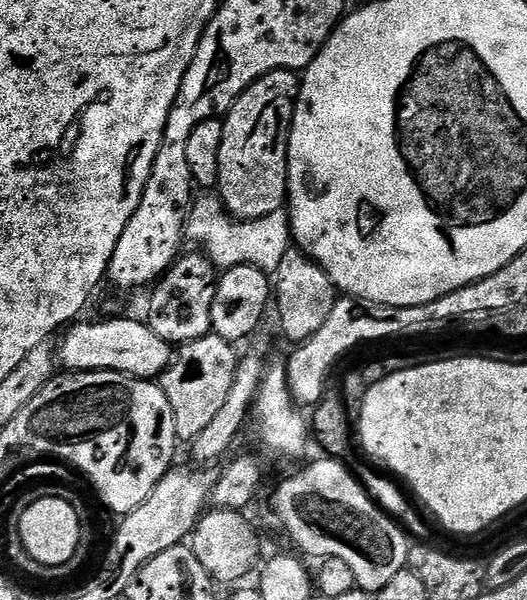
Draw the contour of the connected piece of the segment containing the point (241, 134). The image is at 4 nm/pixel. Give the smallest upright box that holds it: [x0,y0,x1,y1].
[215,69,301,221]

